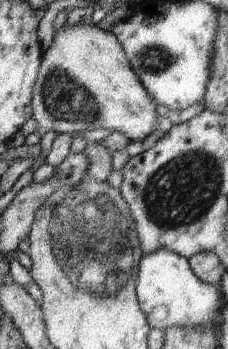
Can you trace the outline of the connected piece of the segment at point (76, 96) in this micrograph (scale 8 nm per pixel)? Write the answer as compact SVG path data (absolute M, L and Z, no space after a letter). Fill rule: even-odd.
M67 25L60 27L54 33L52 45L43 53L38 79L34 83L34 93L31 97L33 113L36 120L36 131L43 137L47 131L56 134L81 131L93 131L107 128L112 132L122 133L129 143L142 142L153 131L159 130L160 116L157 113L158 103L148 95L140 77L134 73L128 63L128 57L122 45L109 31L102 31L95 25Z

